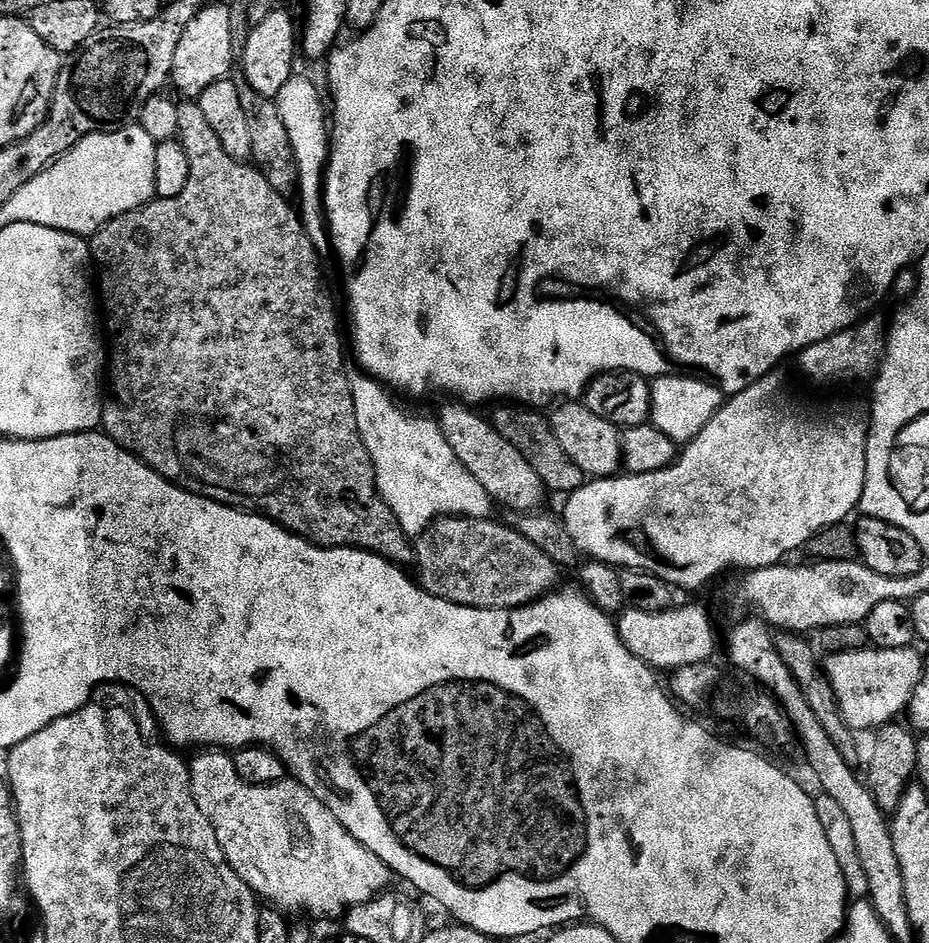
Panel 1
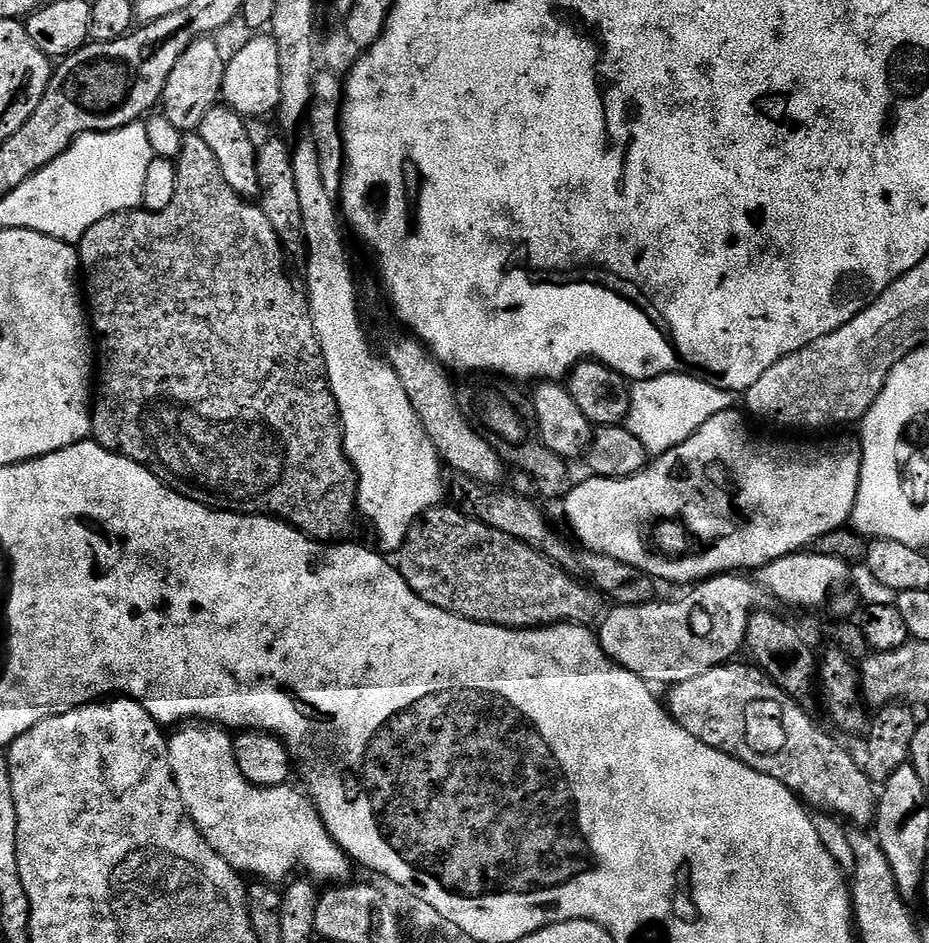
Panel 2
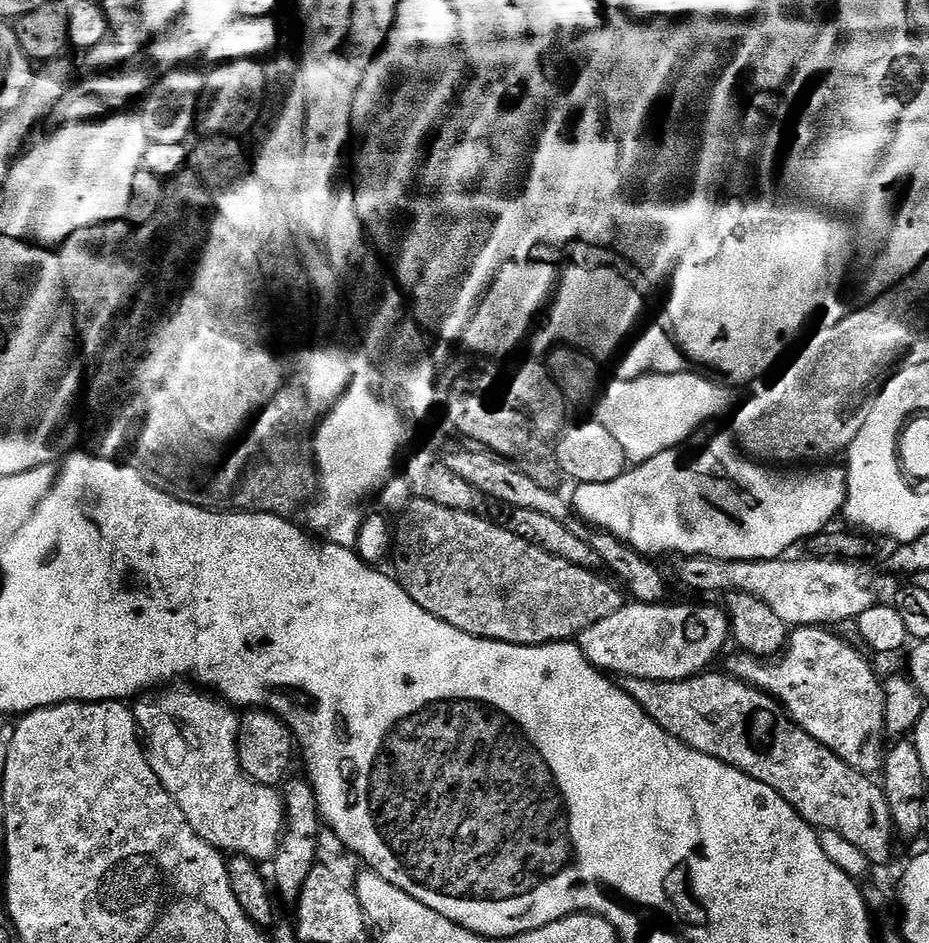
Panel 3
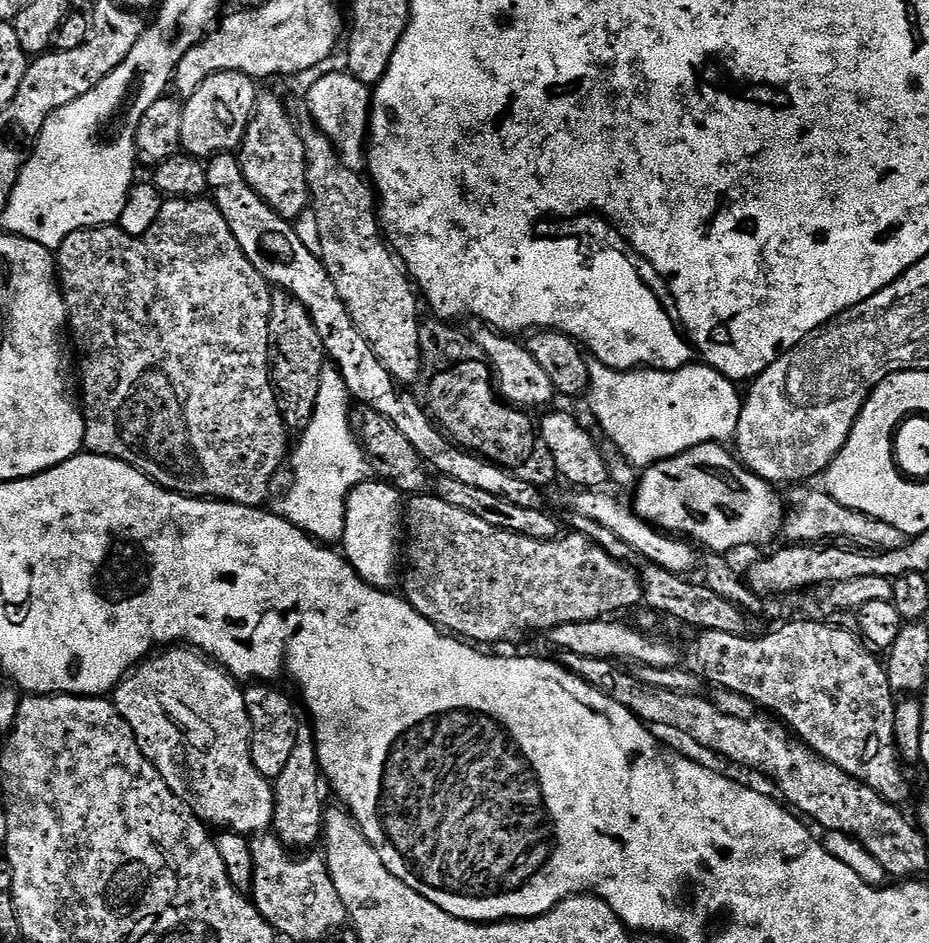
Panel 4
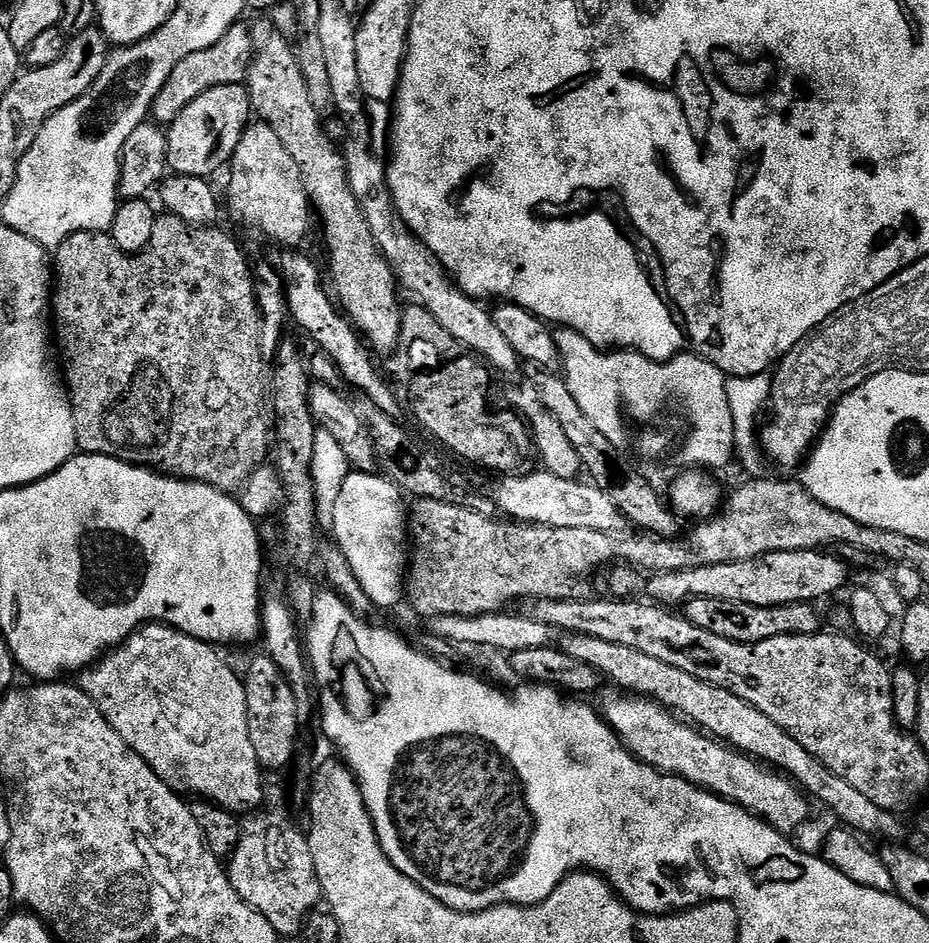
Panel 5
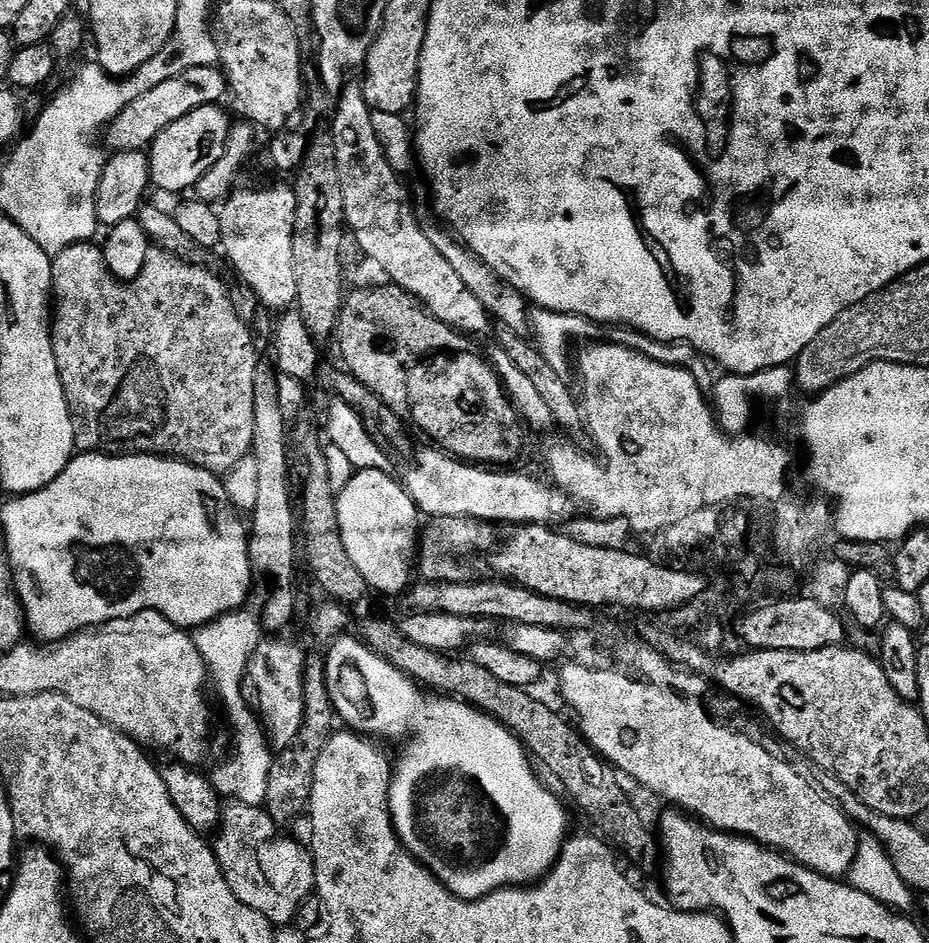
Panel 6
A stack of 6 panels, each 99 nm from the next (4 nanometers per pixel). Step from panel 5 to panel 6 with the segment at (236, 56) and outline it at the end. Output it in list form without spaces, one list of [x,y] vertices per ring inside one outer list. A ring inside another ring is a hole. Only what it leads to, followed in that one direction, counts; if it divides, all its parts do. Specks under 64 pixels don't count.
[[[196,66],[174,78],[166,78],[166,82],[154,86],[154,90],[134,98],[134,102],[130,102],[126,110],[122,110],[122,114],[112,120],[106,129],[107,147],[112,147],[113,153],[147,149],[158,138],[158,134],[166,130],[166,126],[178,122],[178,118],[186,118],[186,114],[202,106],[220,104],[223,96],[227,97],[229,92],[228,78],[216,66]]]

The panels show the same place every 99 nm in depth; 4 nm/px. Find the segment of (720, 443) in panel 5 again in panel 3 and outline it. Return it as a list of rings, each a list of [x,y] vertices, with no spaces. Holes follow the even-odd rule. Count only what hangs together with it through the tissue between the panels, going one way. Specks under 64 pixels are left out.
[[[695,371],[675,372],[674,374],[649,374],[639,376],[633,380],[616,378],[613,379],[612,385],[610,383],[607,385],[603,396],[599,399],[599,402],[601,402],[596,408],[597,413],[595,412],[595,415],[600,423],[605,424],[623,442],[629,461],[649,460],[666,450],[678,448],[681,444],[687,444],[701,431],[700,426],[702,424],[722,415],[729,407],[730,410],[737,405],[737,397],[734,398],[733,394],[735,391],[729,385],[722,382],[718,384],[710,379],[712,378]]]

